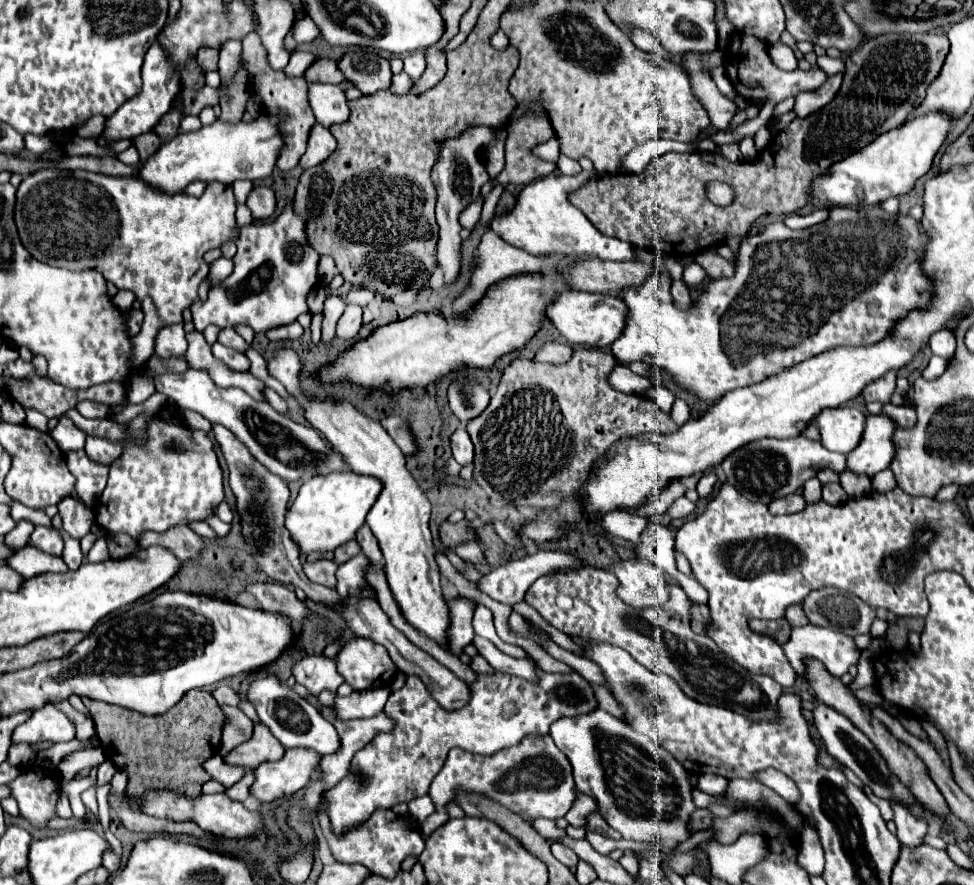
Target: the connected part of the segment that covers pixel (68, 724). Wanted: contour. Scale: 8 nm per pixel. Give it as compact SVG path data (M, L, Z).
M44 706L40 710L34 712L34 716L20 724L14 734L12 734L12 742L28 742L28 744L36 744L36 742L68 742L76 736L76 728L74 722L60 712L54 706Z

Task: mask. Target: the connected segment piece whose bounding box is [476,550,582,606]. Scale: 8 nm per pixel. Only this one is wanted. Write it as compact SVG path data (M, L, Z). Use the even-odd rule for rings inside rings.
M536 550L534 554L526 554L524 558L518 558L518 560L514 558L514 560L506 562L506 564L502 564L500 568L490 570L488 574L484 574L484 576L476 582L476 588L478 588L480 592L488 594L490 598L498 600L498 602L504 602L504 604L508 604L508 606L514 606L514 604L518 604L518 602L524 600L526 590L530 588L530 584L532 584L536 578L540 578L540 576L544 576L544 574L548 574L548 572L568 570L568 568L578 568L578 566L582 566L582 562L578 562L574 554L564 554L564 552L558 552L558 550Z

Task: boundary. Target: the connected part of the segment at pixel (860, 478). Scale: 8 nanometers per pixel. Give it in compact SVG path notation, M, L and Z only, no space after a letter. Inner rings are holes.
M844 470L840 474L840 484L846 490L846 494L850 498L860 498L860 496L868 496L868 492L872 492L870 488L870 478L864 474L854 474L850 470Z

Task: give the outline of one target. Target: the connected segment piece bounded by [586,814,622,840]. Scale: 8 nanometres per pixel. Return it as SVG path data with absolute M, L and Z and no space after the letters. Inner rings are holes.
M592 814L592 816L588 818L588 826L586 826L586 828L588 828L588 830L594 830L594 832L598 832L598 834L602 834L602 836L614 838L614 840L620 840L620 838L622 838L620 832L616 832L614 828L610 828L600 814Z

